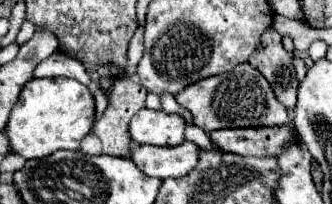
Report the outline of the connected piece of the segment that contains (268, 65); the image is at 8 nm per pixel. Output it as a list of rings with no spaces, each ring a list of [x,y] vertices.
[[[269,28],[261,36],[259,48],[249,58],[251,66],[257,68],[267,78],[267,82],[271,84],[271,88],[275,92],[275,98],[287,108],[289,114],[295,108],[297,86],[299,86],[295,70],[289,64],[291,58],[293,56],[283,50],[281,36],[273,28]]]

